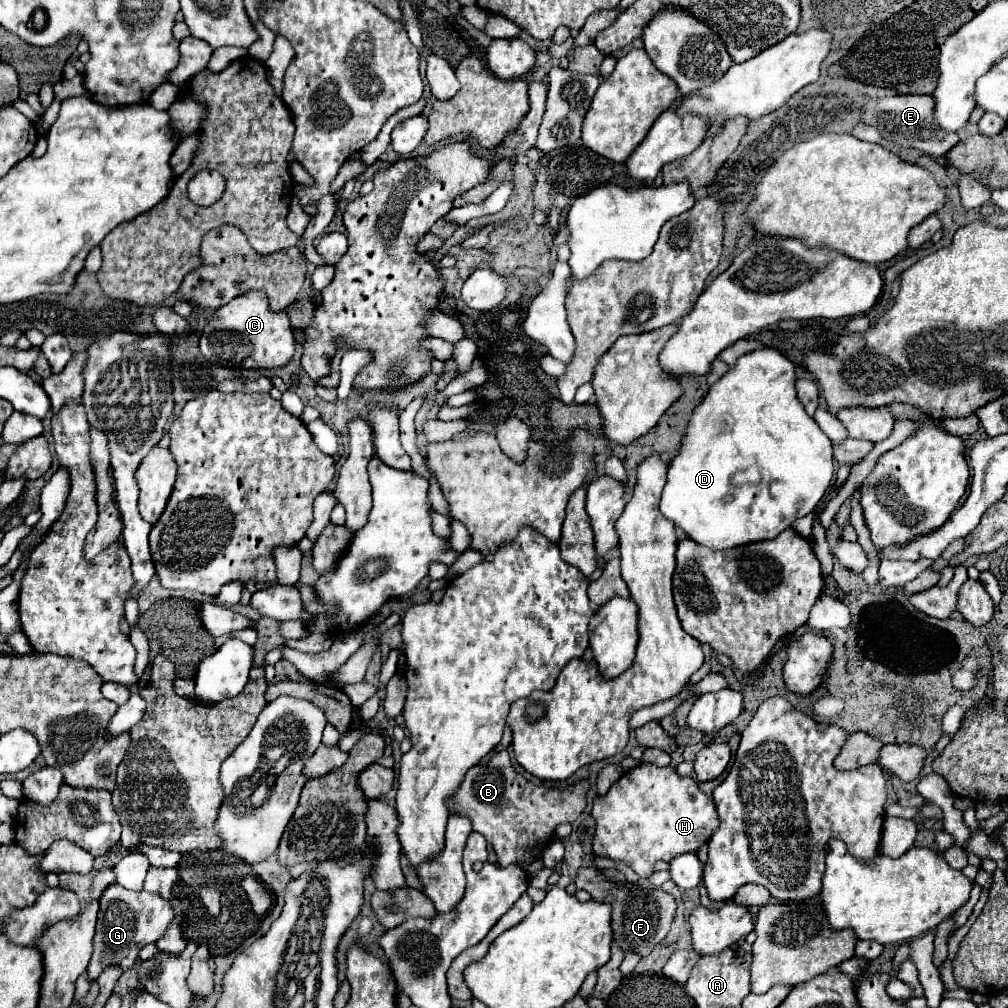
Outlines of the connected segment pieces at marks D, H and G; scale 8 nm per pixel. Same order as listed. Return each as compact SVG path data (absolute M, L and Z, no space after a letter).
M763 347L757 351L751 351L743 357L737 359L735 367L729 369L707 393L707 397L701 401L701 405L693 411L687 431L685 431L685 443L679 451L677 457L673 457L673 461L669 463L669 473L667 473L667 483L663 489L663 497L661 497L661 513L663 517L671 519L677 527L681 527L689 539L693 539L699 545L705 545L709 549L715 551L723 551L723 549L731 549L731 547L739 547L739 545L749 545L749 543L757 543L757 541L767 541L767 539L775 539L783 529L791 527L791 523L799 517L805 517L809 513L815 511L817 503L821 501L821 497L825 495L825 491L831 485L833 479L833 447L831 447L831 439L819 429L819 425L815 425L815 421L805 413L803 405L797 399L797 389L795 389L795 365L777 349L771 347Z
M641 763L635 769L627 771L607 795L597 797L593 803L595 835L593 835L593 853L609 857L613 861L625 861L641 877L653 873L655 861L671 861L683 853L697 853L697 849L709 841L711 833L719 827L719 815L715 803L701 793L693 777L681 777L673 765L657 767L653 763Z
M117 885L105 889L99 903L97 931L93 939L93 957L87 969L89 983L93 983L103 973L103 969L111 965L121 967L123 971L133 969L139 963L139 951L149 943L157 943L167 933L171 921L173 921L173 905L157 893L149 891L135 893Z

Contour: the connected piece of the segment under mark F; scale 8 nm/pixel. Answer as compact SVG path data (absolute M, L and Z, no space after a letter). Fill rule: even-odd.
M579 869L577 877L575 877L575 885L577 885L577 889L585 889L595 901L613 905L613 911L611 911L613 939L617 941L617 945L623 951L633 951L641 957L647 957L653 951L653 947L657 947L665 939L677 905L675 905L675 899L669 893L665 893L663 889L641 887L635 883L617 885L617 883L605 879L605 875L599 869Z

